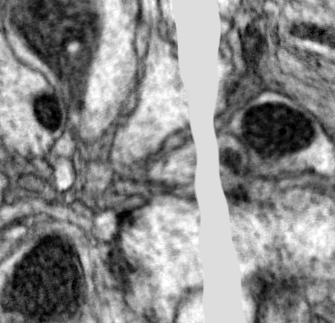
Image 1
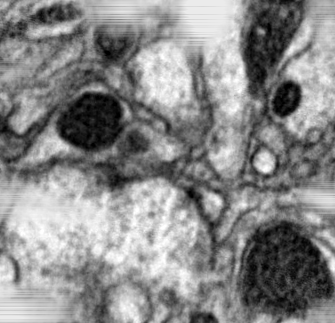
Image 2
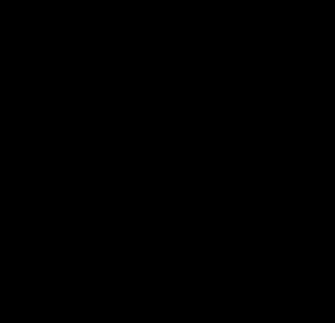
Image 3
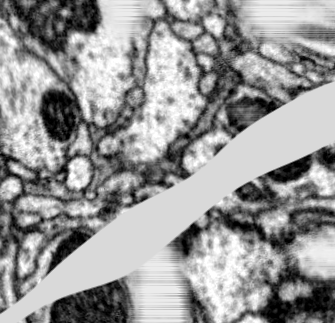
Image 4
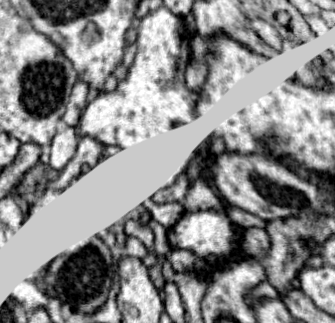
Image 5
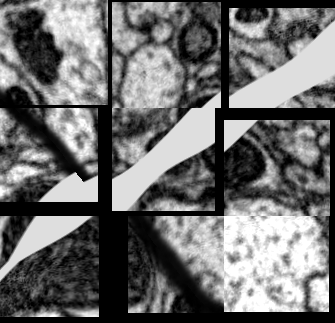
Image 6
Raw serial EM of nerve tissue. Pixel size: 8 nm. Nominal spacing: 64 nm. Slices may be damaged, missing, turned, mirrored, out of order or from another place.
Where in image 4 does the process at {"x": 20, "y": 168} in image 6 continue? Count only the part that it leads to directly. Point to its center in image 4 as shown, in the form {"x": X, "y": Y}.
{"x": 34, "y": 240}

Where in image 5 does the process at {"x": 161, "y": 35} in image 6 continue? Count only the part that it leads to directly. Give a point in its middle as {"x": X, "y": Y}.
{"x": 179, "y": 1}

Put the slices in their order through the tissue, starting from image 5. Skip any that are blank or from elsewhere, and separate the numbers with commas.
5, 4, 1, 2, 6

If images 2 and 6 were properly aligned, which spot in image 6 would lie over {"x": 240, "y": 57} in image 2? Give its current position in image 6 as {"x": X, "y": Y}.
{"x": 63, "y": 60}

